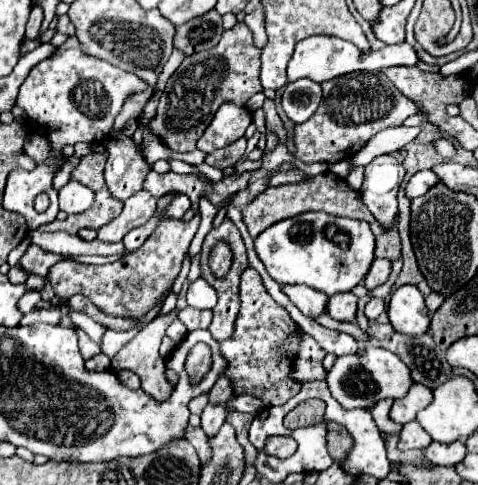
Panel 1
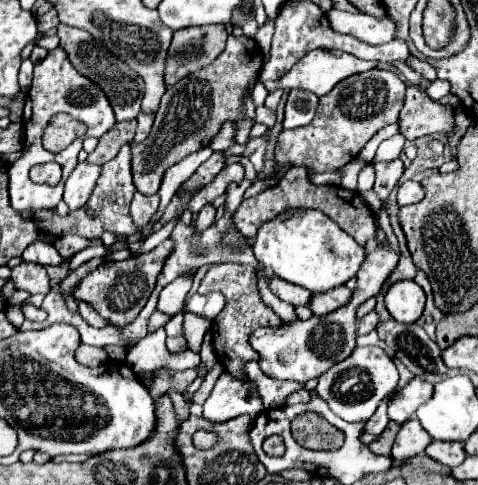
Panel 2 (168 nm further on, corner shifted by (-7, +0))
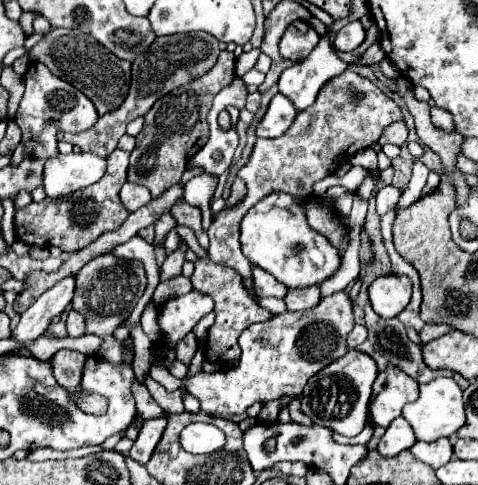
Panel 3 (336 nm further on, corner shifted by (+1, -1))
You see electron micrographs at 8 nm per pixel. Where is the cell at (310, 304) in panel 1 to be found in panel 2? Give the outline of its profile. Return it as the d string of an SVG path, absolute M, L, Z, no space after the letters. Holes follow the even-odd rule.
M272 277L272 285L270 285L272 293L278 295L282 301L298 307L298 305L310 305L310 299L312 299L312 293L304 287L296 287L294 283L288 283L288 281L282 281L282 279L276 279Z

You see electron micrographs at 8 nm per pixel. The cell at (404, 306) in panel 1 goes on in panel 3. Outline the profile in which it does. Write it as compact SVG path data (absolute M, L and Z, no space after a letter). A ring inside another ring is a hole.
M396 274L378 276L368 286L368 298L372 310L382 318L398 316L410 302L410 294L412 294L412 286L408 276L396 276Z

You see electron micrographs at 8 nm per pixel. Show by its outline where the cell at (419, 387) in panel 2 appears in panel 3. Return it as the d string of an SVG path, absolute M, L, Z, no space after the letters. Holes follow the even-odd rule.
M390 366L380 372L380 376L372 384L372 400L370 400L370 418L386 428L394 418L402 414L402 408L408 402L418 398L418 382L406 376L400 368Z

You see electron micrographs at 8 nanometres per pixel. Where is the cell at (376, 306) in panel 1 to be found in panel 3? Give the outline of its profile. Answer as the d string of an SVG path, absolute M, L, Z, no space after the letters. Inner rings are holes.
M356 324L356 326L354 326L354 330L352 330L352 332L350 332L350 336L348 336L348 348L356 348L356 346L360 346L366 338L368 338L366 328L364 328L364 326L360 326L360 324Z

